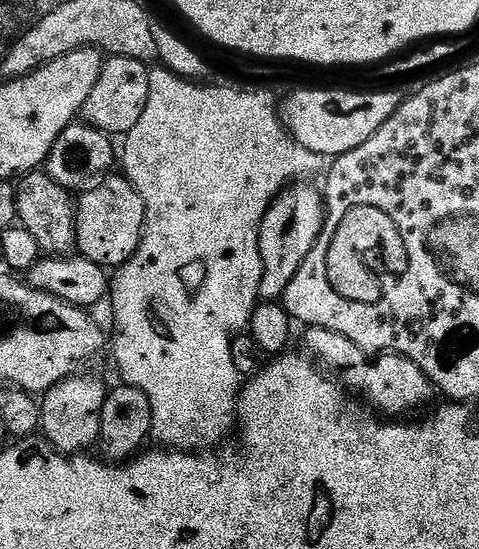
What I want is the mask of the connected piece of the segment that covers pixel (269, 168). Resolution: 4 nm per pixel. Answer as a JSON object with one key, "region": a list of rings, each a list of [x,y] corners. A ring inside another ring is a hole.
{"region":[[[154,70],[154,87],[148,86],[148,105],[144,109],[144,113],[140,117],[140,121],[136,121],[136,125],[130,132],[124,136],[123,145],[120,147],[120,167],[123,167],[124,178],[131,183],[136,189],[136,193],[140,193],[140,197],[144,201],[146,206],[146,224],[142,230],[142,240],[140,245],[136,249],[136,253],[125,265],[117,268],[113,272],[112,282],[108,292],[108,304],[110,303],[110,311],[114,314],[114,339],[112,335],[112,347],[114,343],[114,363],[118,366],[118,371],[122,374],[121,382],[128,386],[138,387],[148,397],[148,401],[151,403],[151,425],[153,427],[152,435],[155,439],[158,438],[159,444],[165,445],[167,448],[175,451],[189,451],[191,453],[202,453],[207,449],[214,449],[221,439],[226,439],[230,435],[230,430],[235,430],[236,416],[238,413],[238,392],[240,390],[240,373],[236,369],[234,364],[234,358],[232,357],[232,345],[237,336],[243,334],[250,326],[250,315],[253,313],[256,304],[259,302],[258,290],[260,289],[260,277],[262,276],[262,262],[260,261],[260,225],[262,224],[262,218],[264,213],[268,213],[271,203],[287,190],[291,185],[297,184],[305,175],[310,175],[317,169],[318,163],[320,163],[319,156],[314,155],[308,149],[304,149],[304,145],[300,145],[290,132],[286,130],[285,125],[282,123],[282,117],[279,108],[276,106],[276,99],[269,95],[266,91],[244,91],[248,89],[239,89],[237,86],[231,87],[231,85],[224,85],[221,91],[201,91],[201,89],[195,89],[194,87],[186,87],[186,83],[178,83],[178,79],[170,79],[170,75],[162,75]]]}

